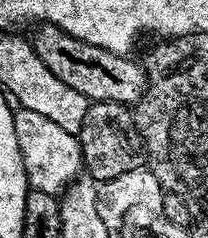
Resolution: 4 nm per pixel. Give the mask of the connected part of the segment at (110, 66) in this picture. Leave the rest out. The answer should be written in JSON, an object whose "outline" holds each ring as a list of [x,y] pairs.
{"outline":[[[43,24],[33,36],[37,56],[49,70],[77,92],[81,92],[91,102],[138,103],[147,89],[147,71],[134,62],[134,57],[114,54],[100,46],[77,40],[69,32],[50,24]]]}

